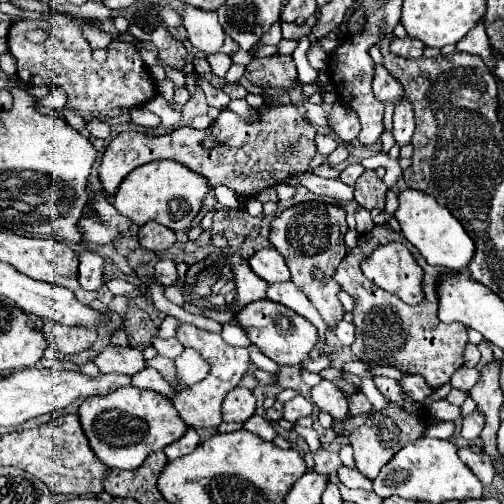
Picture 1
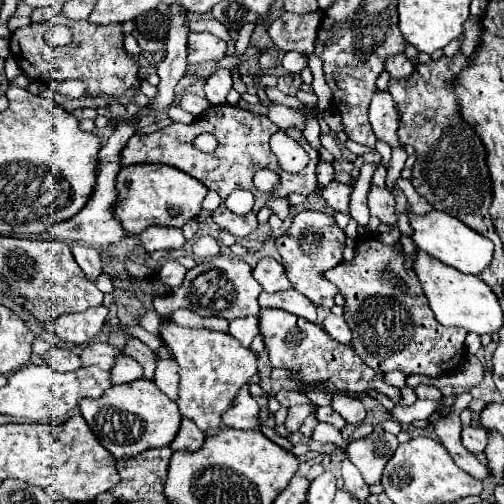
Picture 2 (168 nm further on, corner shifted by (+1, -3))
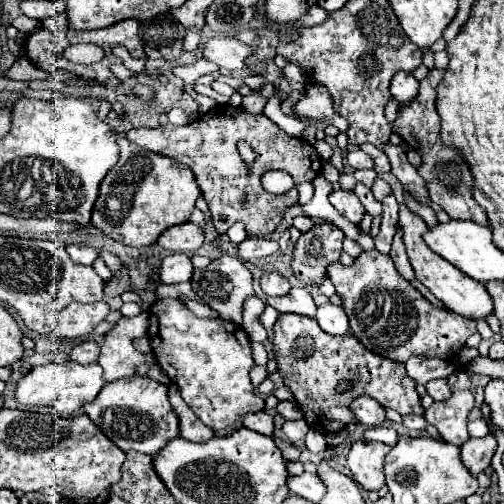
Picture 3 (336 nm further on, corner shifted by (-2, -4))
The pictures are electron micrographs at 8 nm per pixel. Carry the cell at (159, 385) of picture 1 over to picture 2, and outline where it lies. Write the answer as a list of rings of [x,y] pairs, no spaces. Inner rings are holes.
[[[119,355],[115,361],[115,367],[111,369],[111,381],[115,385],[121,385],[121,383],[137,381],[137,379],[143,379],[143,367],[131,357]]]

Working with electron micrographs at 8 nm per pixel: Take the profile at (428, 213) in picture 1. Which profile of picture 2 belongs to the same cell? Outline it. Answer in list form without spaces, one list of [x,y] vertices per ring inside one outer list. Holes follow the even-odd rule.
[[[409,209],[405,211],[405,215],[409,215],[409,223],[413,227],[413,235],[411,239],[415,241],[415,247],[423,253],[427,253],[429,257],[453,267],[453,269],[459,269],[461,273],[469,273],[469,275],[479,275],[493,259],[493,243],[475,233],[473,229],[469,229],[465,223],[461,223],[459,219],[447,215],[447,213],[441,213],[437,209],[429,211],[429,213],[423,213],[423,215],[417,215],[417,213],[411,213]]]

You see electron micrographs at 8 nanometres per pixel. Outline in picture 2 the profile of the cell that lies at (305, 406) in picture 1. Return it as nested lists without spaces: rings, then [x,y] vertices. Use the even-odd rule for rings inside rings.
[[[295,405],[295,407],[289,407],[285,427],[287,427],[291,433],[299,431],[301,423],[303,423],[303,421],[305,421],[305,417],[307,417],[307,415],[311,415],[311,413],[315,413],[315,407],[311,407],[311,405]]]

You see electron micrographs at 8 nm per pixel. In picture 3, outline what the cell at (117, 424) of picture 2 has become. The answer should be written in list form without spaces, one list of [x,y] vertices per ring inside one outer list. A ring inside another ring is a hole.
[[[130,376],[122,380],[114,380],[104,384],[102,392],[96,396],[94,402],[84,404],[86,414],[90,420],[124,452],[136,450],[142,454],[156,454],[162,450],[168,440],[180,434],[178,416],[174,414],[168,402],[168,388],[148,376]]]

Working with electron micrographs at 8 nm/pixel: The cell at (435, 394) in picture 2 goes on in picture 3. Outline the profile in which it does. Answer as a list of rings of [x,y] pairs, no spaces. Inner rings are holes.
[[[430,380],[430,382],[426,384],[426,390],[428,390],[428,394],[430,394],[436,402],[438,402],[438,400],[448,400],[448,398],[452,396],[446,380]]]

